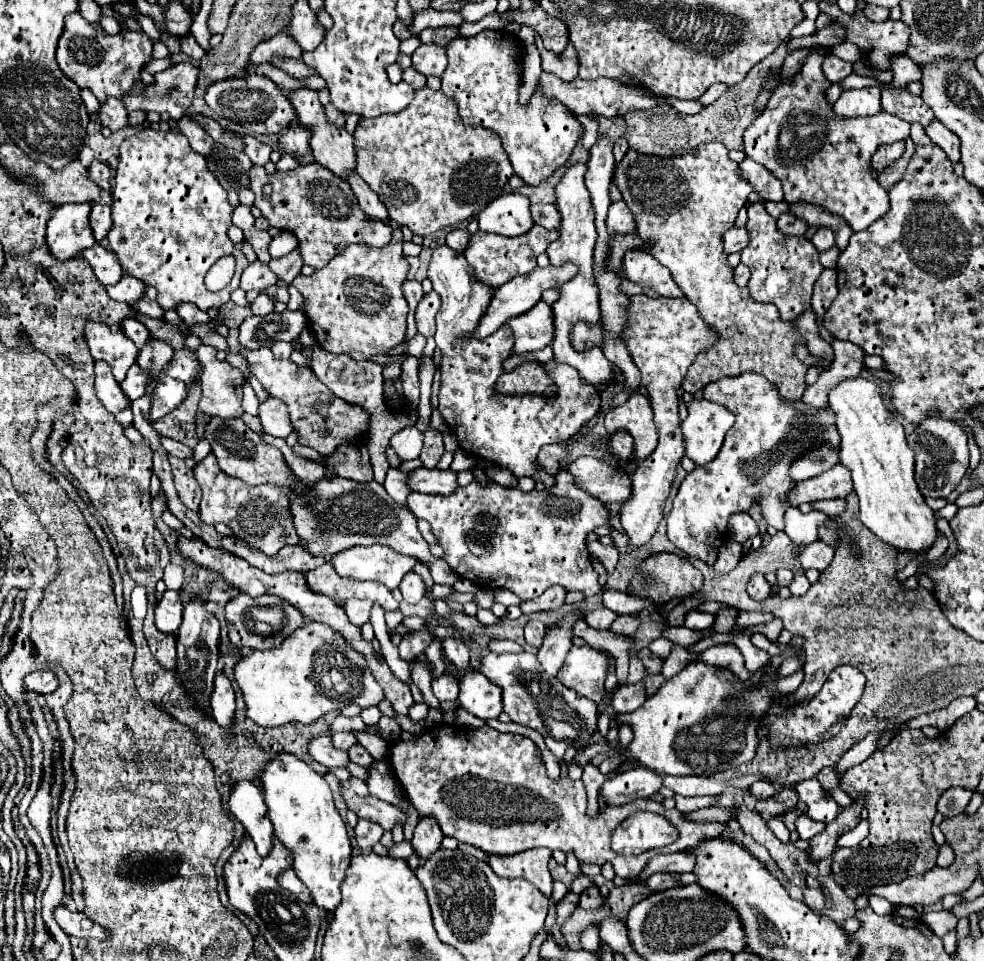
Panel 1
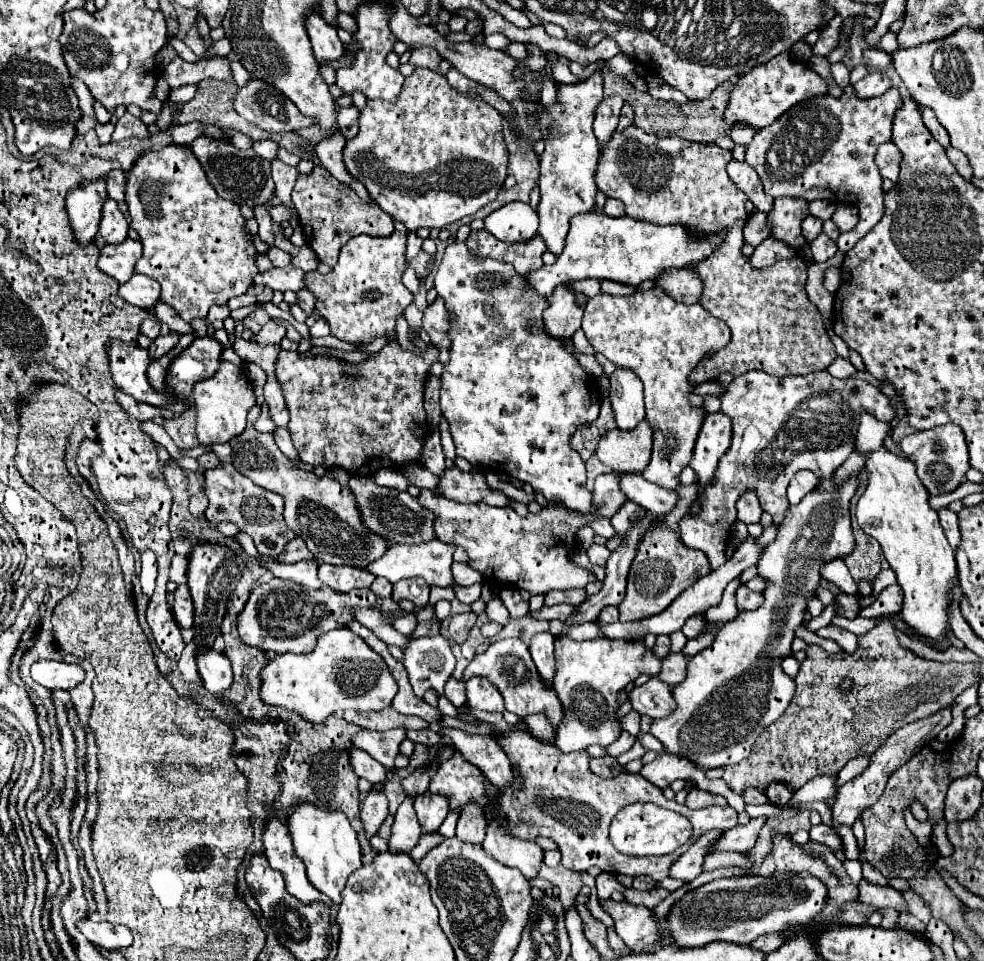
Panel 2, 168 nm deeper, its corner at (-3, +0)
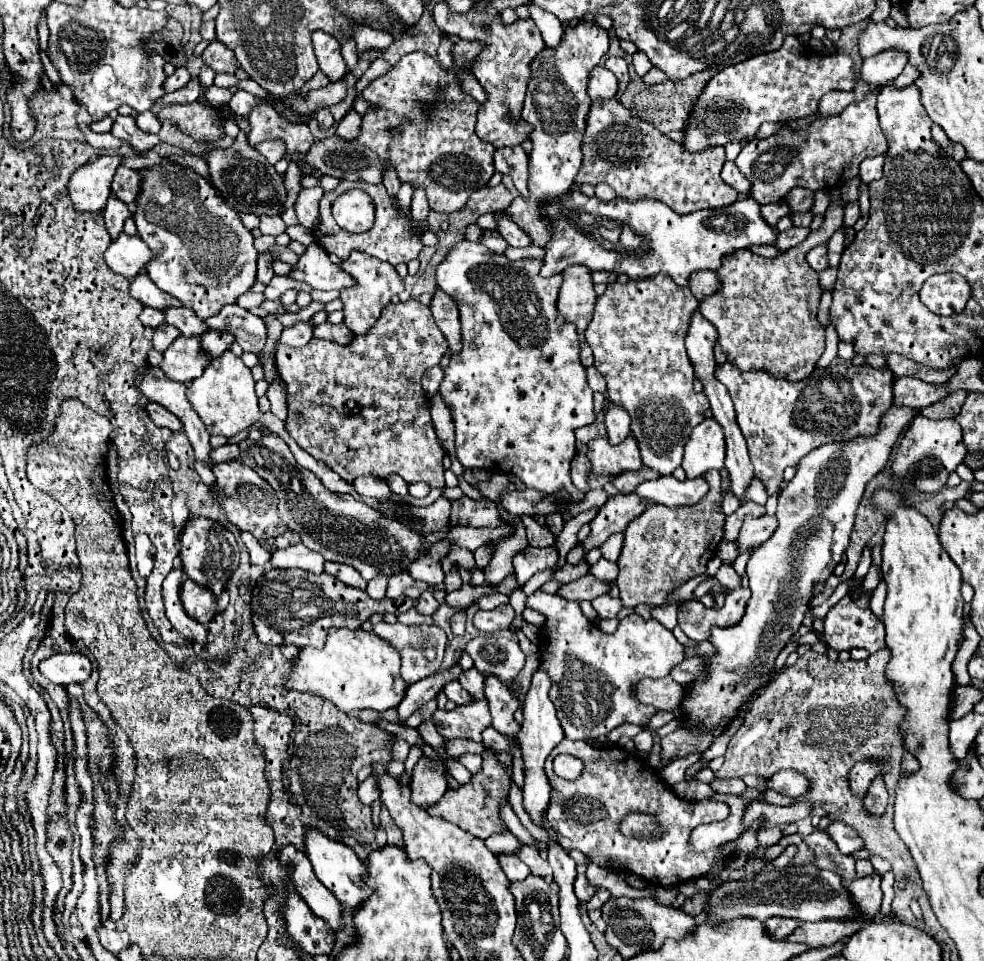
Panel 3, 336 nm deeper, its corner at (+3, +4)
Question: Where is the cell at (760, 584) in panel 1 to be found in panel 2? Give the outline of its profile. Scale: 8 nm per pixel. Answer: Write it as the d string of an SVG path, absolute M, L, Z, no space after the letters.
M740 586L736 590L736 606L740 612L746 612L746 610L756 610L760 606L760 598L762 594L760 592L752 592L748 586Z

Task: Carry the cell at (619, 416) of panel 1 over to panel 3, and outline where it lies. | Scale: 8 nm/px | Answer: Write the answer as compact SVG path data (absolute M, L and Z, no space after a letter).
M630 434L618 446L610 446L606 438L596 438L588 442L588 458L594 466L596 474L620 474L624 470L642 468L642 456L634 436Z

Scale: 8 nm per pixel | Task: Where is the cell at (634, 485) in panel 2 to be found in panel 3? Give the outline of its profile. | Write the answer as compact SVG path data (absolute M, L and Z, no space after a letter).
M662 476L650 482L644 482L636 488L636 494L644 500L654 500L662 506L684 506L696 504L706 496L708 484L702 478L696 480L676 480L674 476Z

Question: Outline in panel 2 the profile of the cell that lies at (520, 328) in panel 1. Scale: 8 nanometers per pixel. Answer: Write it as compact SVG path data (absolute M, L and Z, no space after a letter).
M568 284L556 286L548 310L544 310L544 322L548 334L554 338L568 338L572 336L582 324L584 308L578 306L576 294L568 288Z

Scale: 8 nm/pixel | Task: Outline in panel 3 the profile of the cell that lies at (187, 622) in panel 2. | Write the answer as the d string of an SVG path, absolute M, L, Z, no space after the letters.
M184 580L182 584L182 606L190 618L202 624L206 624L216 612L216 600L212 592L192 580Z

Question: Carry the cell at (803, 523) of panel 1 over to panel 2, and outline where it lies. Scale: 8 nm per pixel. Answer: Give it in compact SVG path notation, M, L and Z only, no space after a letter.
M832 476L832 478L822 478L822 480L818 482L816 490L812 490L810 494L806 494L798 506L792 506L792 504L790 504L790 508L788 508L788 512L786 512L786 516L784 516L784 522L778 526L778 534L776 534L774 542L766 546L766 550L764 550L764 554L762 554L762 558L760 558L760 562L758 562L758 576L762 576L764 580L774 580L774 582L768 582L766 590L762 592L762 596L764 596L762 606L760 606L758 610L754 610L754 612L738 614L734 620L726 622L726 624L714 634L712 646L704 648L704 650L698 652L694 658L690 658L686 680L684 680L682 684L678 684L678 686L672 688L672 694L674 694L674 700L676 700L678 708L676 708L670 716L652 722L650 732L652 732L652 736L656 736L656 738L664 744L664 750L666 750L666 752L678 754L678 756L684 756L684 758L690 758L690 760L694 760L698 766L702 766L704 770L708 770L708 768L718 768L718 766L728 766L728 764L738 764L740 760L748 758L748 750L752 750L752 742L756 742L756 734L760 734L760 730L764 730L766 726L770 726L772 722L776 722L776 718L780 718L780 714L786 710L788 702L792 700L792 694L794 694L796 684L794 684L794 680L782 670L780 662L782 662L786 656L792 654L792 640L796 638L794 632L796 632L798 626L804 624L804 612L806 612L806 608L808 608L808 600L818 594L820 580L822 580L822 576L820 576L820 566L824 566L824 564L828 564L828 562L832 562L832 560L836 560L836 558L844 558L844 556L852 554L852 550L854 550L854 544L856 544L856 542L854 542L852 526L850 526L850 498L854 496L858 484L860 484L860 482L858 482L856 476L852 476L852 478L848 478L848 480L838 480L838 478L834 478L834 476Z

